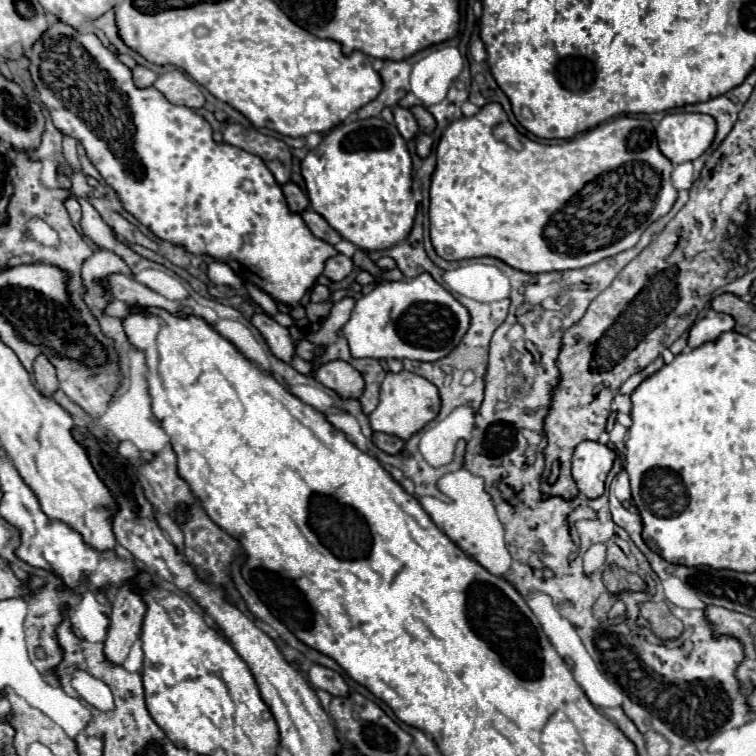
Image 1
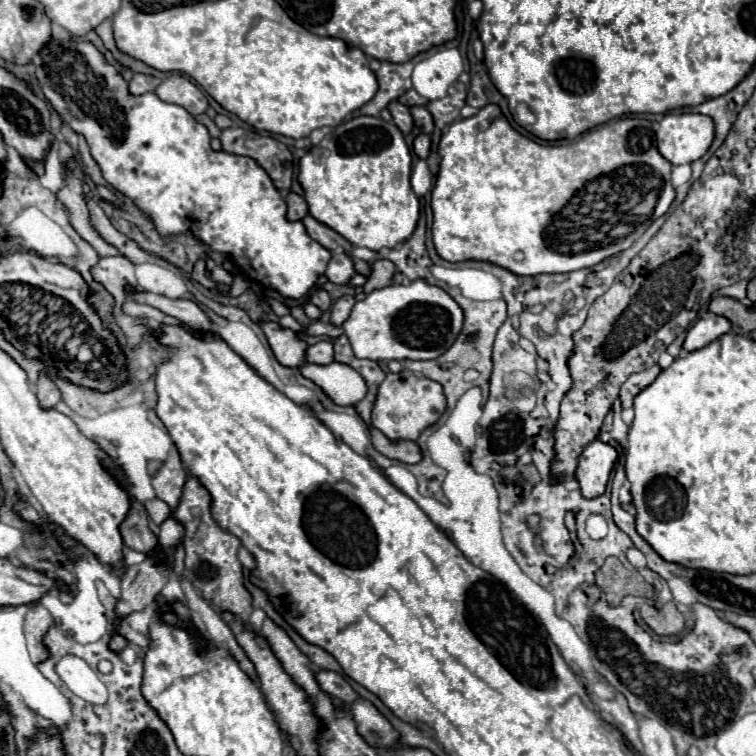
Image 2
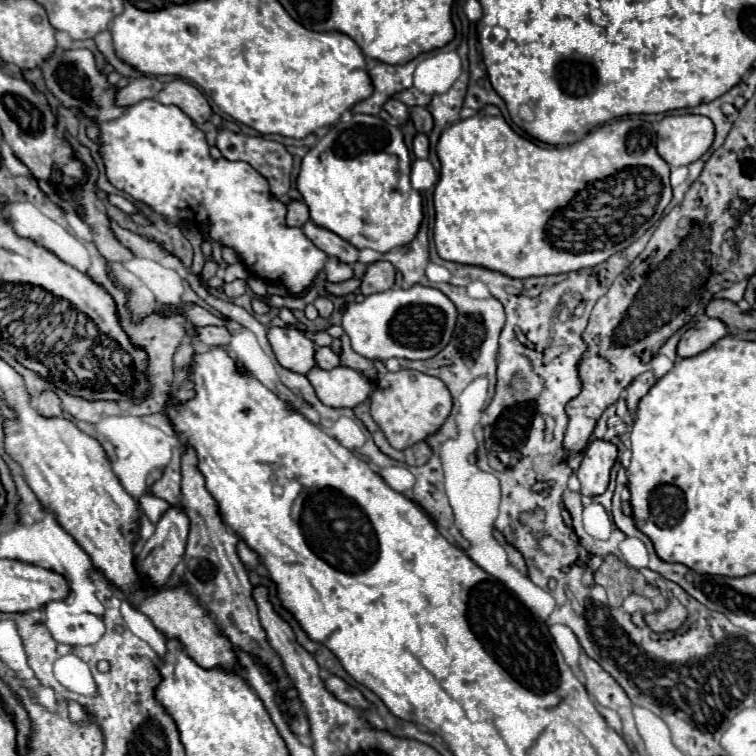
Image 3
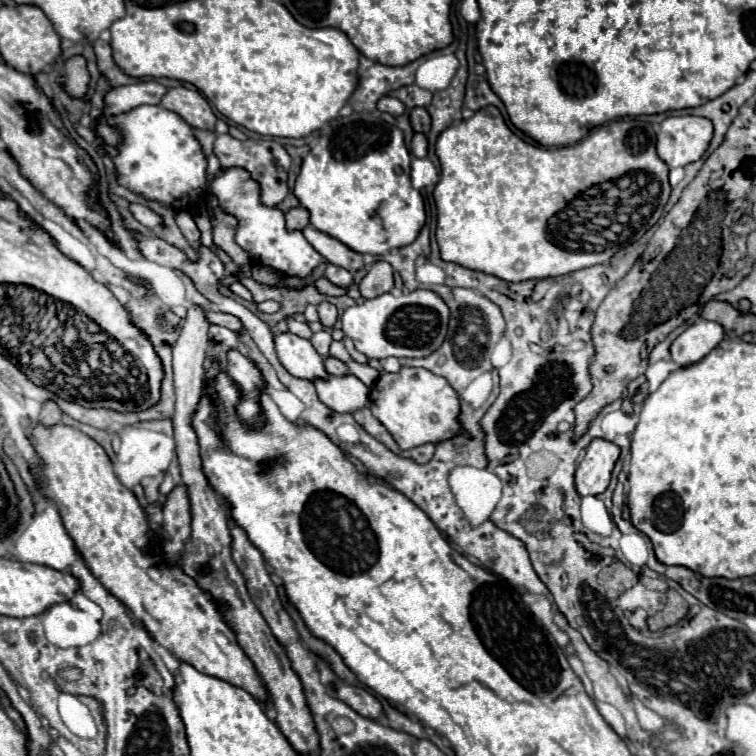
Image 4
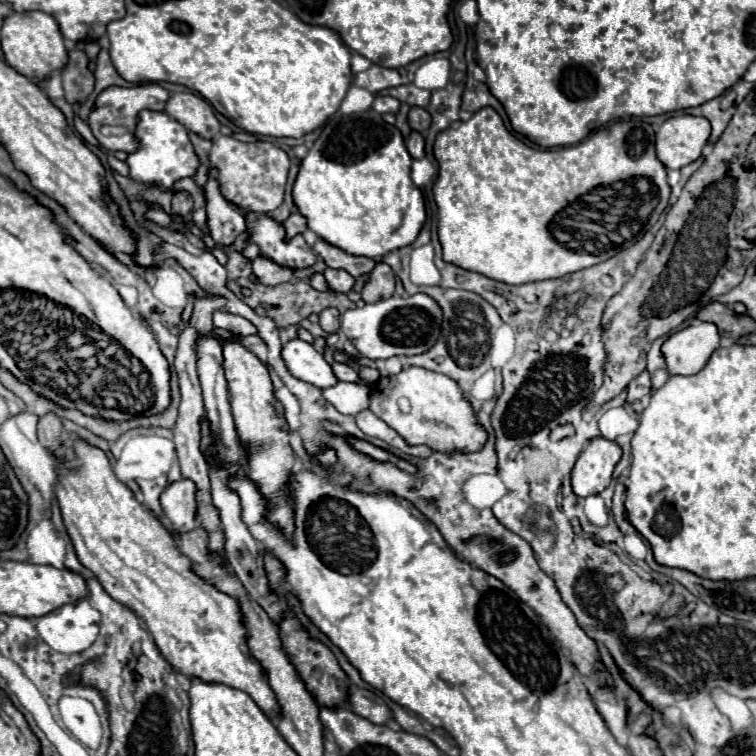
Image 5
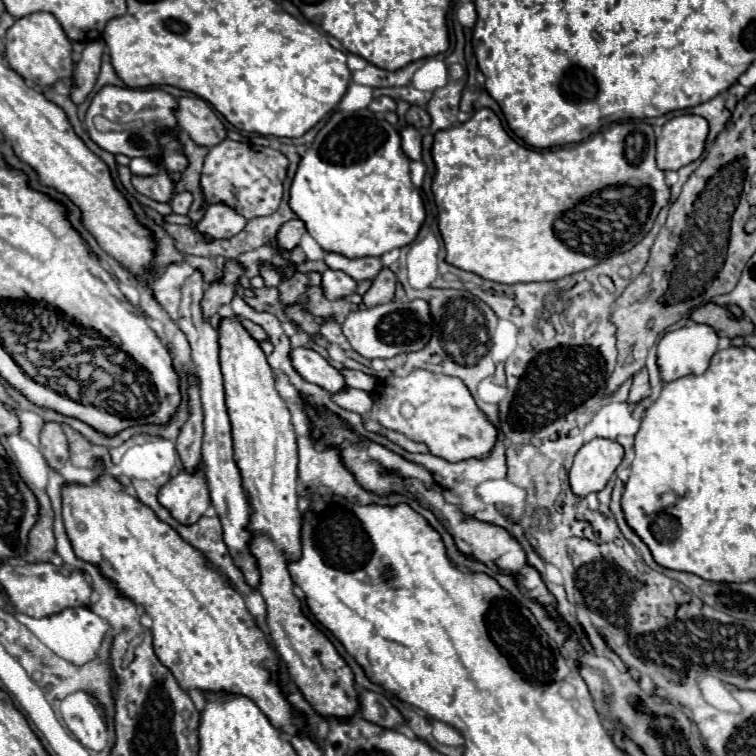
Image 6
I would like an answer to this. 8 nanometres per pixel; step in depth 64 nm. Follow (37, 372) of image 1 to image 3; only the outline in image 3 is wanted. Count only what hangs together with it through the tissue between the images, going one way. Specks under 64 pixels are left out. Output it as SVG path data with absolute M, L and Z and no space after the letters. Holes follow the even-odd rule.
M44 390L38 396L38 412L42 416L60 416L62 414L62 408L60 408L58 394L52 392L52 390Z

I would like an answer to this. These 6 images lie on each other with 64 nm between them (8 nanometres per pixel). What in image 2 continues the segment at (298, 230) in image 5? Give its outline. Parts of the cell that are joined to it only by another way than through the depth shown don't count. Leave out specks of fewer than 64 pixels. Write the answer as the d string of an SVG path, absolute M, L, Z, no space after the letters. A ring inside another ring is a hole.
M288 192L286 202L288 202L288 220L302 220L308 214L308 204L300 194Z

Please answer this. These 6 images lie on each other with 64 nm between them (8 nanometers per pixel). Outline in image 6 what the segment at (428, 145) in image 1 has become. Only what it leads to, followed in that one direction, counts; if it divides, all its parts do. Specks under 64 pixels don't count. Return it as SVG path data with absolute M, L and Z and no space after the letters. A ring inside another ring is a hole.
M408 126L400 130L400 136L402 136L402 148L406 156L410 160L420 160L422 158L422 134L416 128Z

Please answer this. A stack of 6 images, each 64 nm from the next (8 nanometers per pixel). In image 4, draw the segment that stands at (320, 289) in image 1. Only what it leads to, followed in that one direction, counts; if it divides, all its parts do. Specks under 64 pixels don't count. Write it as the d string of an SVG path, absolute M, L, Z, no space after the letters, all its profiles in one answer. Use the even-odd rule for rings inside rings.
M320 302L318 304L318 314L320 314L320 322L324 324L324 328L332 328L336 322L336 306L330 302Z

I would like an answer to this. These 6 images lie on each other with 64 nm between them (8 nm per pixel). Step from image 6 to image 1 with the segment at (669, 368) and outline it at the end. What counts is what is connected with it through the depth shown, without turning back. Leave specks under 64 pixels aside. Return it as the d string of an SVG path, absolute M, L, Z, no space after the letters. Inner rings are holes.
M712 312L710 318L702 318L698 320L692 330L690 330L690 338L688 338L688 346L690 348L698 348L702 346L704 342L710 342L710 340L716 340L724 330L732 330L734 328L734 318L728 316L728 314L718 314L718 312Z

